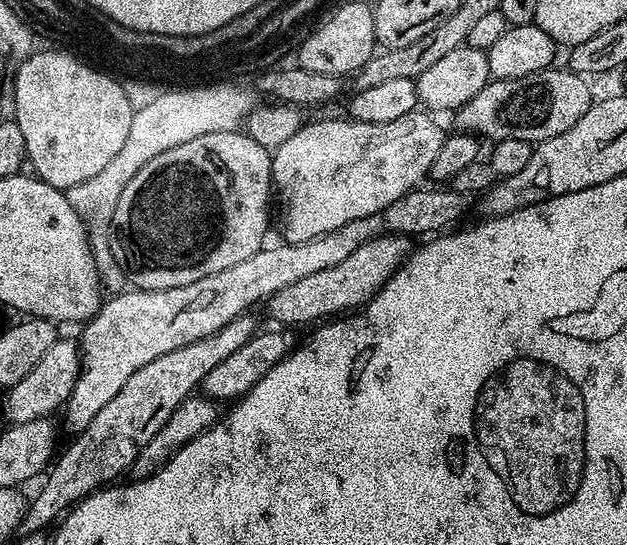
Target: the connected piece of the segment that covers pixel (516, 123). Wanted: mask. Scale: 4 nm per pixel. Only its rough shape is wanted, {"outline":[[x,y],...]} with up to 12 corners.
{"outline":[[550,66],[490,79],[456,127],[540,142],[595,103],[590,81]]}

